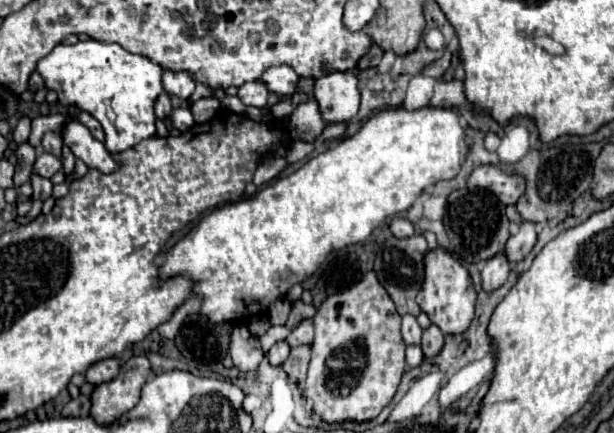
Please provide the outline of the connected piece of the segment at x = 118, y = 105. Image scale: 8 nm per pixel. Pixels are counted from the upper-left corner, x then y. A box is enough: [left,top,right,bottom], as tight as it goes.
[38,39,164,151]

